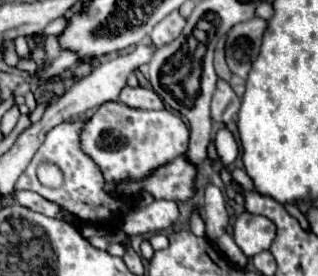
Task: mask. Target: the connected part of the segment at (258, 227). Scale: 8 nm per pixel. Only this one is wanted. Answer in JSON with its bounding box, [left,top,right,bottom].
[232,212,276,258]

